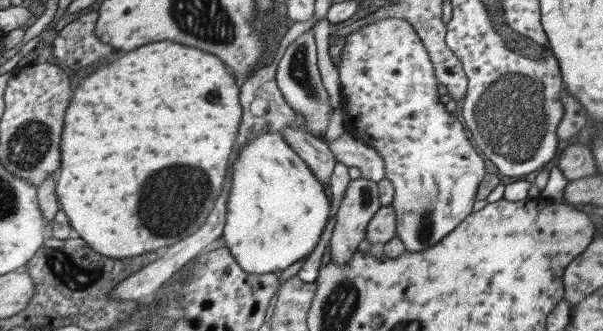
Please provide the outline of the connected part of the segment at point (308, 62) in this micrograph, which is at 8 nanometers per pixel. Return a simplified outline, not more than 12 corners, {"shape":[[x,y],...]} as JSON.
{"shape":[[312,29],[276,64],[286,101],[321,140],[328,95],[320,83]]}

